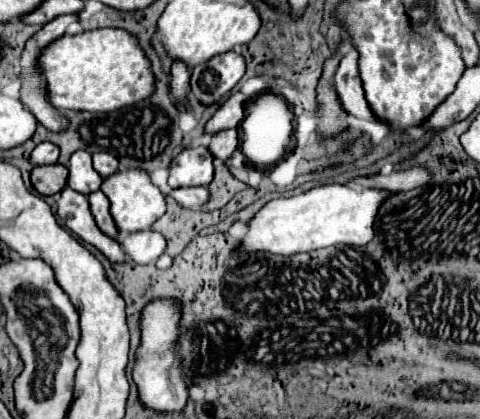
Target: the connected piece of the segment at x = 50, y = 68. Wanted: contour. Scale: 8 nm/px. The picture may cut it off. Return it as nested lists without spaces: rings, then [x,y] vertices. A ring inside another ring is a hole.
[[[101,28],[75,36],[61,36],[41,54],[51,104],[61,110],[107,112],[141,102],[155,92],[151,60],[137,38],[123,28]]]

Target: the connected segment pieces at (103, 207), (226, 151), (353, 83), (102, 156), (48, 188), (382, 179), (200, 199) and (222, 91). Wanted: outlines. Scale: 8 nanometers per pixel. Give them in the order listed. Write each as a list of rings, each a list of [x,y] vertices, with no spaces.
[[[101,190],[93,192],[89,196],[89,204],[91,204],[91,214],[99,226],[99,230],[103,230],[107,236],[111,236],[113,240],[119,238],[119,230],[115,226],[115,222],[111,222],[111,214],[109,214],[109,202],[105,198],[105,194]]]
[[[223,130],[213,134],[213,140],[209,144],[211,154],[219,160],[227,160],[233,152],[233,130]]]
[[[351,48],[341,60],[333,76],[333,82],[335,82],[339,102],[347,114],[361,118],[361,120],[369,120],[369,122],[379,122],[375,114],[371,114],[371,106],[367,106],[367,100],[365,100],[365,92],[361,86],[359,70],[357,70],[357,50],[355,48]]]
[[[99,152],[99,154],[93,154],[93,168],[103,176],[111,176],[113,172],[117,172],[117,158],[113,158],[111,154],[107,152]]]
[[[51,164],[51,166],[33,166],[31,170],[31,184],[33,188],[43,194],[57,194],[67,186],[67,168],[61,164]]]
[[[413,166],[407,170],[391,172],[387,176],[383,174],[371,174],[371,176],[357,176],[353,178],[355,184],[363,188],[387,188],[387,190],[413,190],[419,186],[425,186],[431,182],[431,170],[425,166]]]
[[[197,186],[197,188],[179,188],[179,190],[171,190],[169,196],[173,196],[181,206],[189,208],[189,210],[201,210],[203,204],[209,202],[209,190],[205,186]]]
[[[233,50],[217,54],[191,70],[191,92],[203,104],[219,102],[245,74],[245,58]]]

